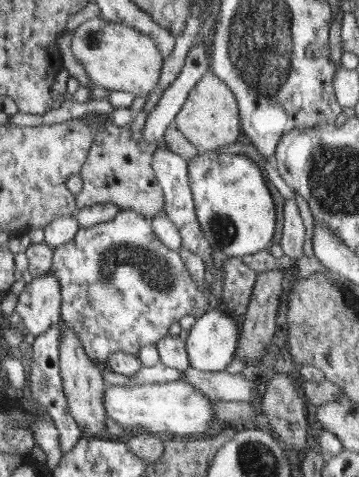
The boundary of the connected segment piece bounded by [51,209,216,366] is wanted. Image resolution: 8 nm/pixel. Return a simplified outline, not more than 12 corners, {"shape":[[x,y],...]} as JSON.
{"shape":[[132,209],[56,249],[63,320],[102,366],[216,305]]}

